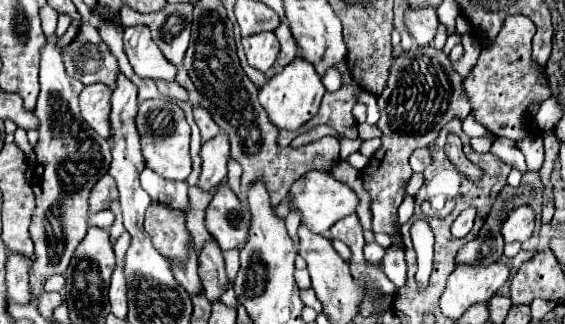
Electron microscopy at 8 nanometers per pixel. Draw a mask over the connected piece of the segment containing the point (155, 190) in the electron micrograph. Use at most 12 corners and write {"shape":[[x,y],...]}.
{"shape":[[143,169],[141,185],[153,201],[189,209],[187,181]]}

